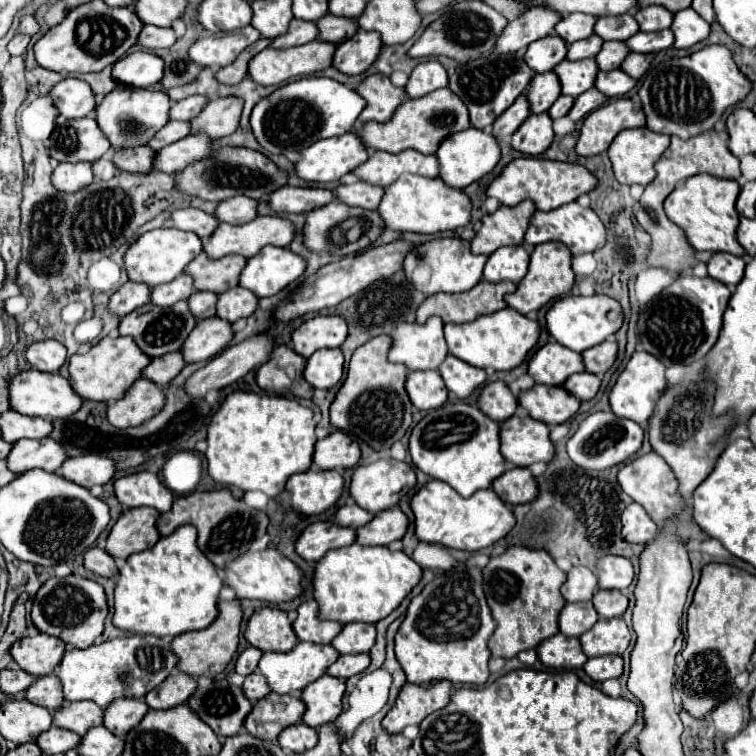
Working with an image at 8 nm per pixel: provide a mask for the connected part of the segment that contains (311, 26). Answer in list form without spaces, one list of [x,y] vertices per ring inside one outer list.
[[[294,18],[290,22],[290,28],[284,36],[278,36],[276,40],[272,40],[272,48],[290,48],[290,46],[300,46],[306,42],[312,42],[318,38],[318,26],[316,22],[298,22],[298,18]]]

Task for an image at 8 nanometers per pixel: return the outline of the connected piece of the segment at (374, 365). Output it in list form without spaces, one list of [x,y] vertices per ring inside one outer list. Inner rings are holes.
[[[382,334],[356,348],[348,366],[348,376],[330,406],[330,422],[334,428],[366,442],[378,452],[400,440],[412,424],[412,402],[404,388],[408,368],[404,364],[388,362],[390,346],[392,338]]]

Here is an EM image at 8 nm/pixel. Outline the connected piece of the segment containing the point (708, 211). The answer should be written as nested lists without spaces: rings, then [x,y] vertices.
[[[696,174],[686,180],[684,186],[676,188],[664,202],[666,216],[682,226],[688,236],[688,242],[696,250],[708,252],[728,252],[734,256],[744,256],[746,250],[736,240],[738,228],[738,212],[736,212],[736,198],[740,194],[740,186],[736,180],[720,180],[708,174]]]

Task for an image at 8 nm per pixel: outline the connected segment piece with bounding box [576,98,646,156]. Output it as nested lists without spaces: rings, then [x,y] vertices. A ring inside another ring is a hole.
[[[612,98],[594,110],[580,128],[576,142],[578,156],[596,156],[608,150],[614,136],[626,128],[642,128],[646,124],[642,106],[628,98]]]

